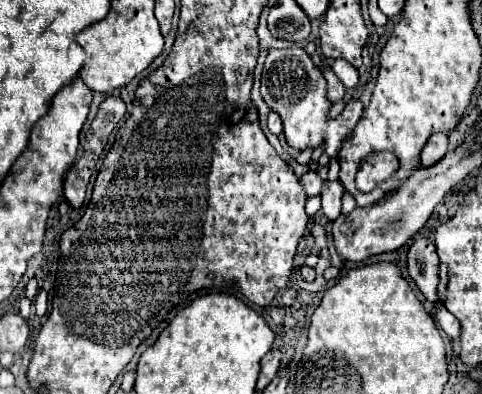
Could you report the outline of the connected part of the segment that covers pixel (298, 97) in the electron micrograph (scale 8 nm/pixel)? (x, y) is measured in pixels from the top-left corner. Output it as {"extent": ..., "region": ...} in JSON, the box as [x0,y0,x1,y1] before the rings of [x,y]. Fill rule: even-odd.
{"extent":[261,48,365,158],"region":[[[281,48],[281,50],[271,50],[267,54],[261,76],[261,96],[267,102],[267,106],[281,116],[283,132],[291,148],[315,150],[323,144],[325,152],[331,158],[337,158],[341,144],[353,132],[365,110],[365,106],[359,100],[351,99],[338,117],[331,118],[329,116],[331,102],[327,100],[327,82],[303,48]]]}

